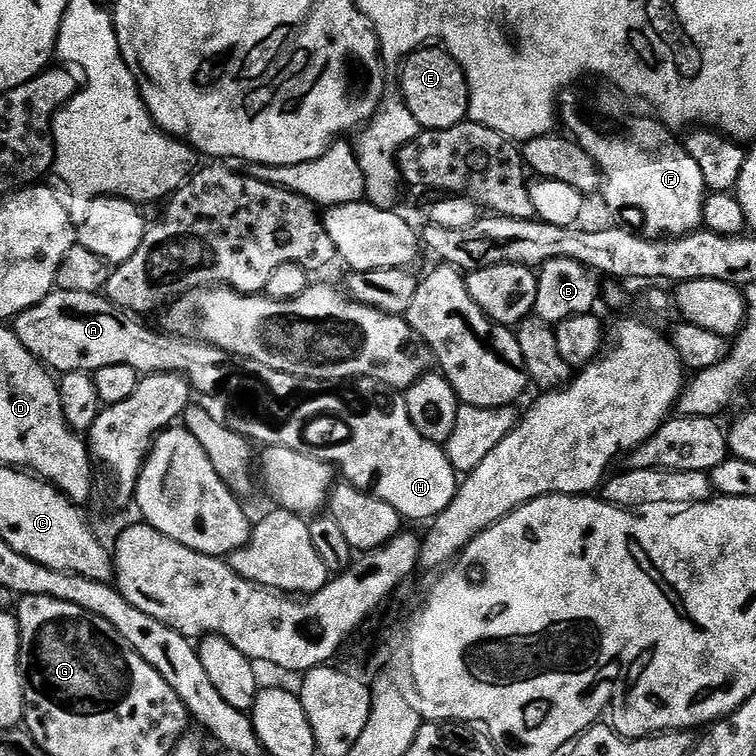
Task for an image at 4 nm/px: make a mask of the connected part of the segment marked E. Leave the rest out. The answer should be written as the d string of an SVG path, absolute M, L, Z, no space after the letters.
M421 46L403 61L400 72L402 103L414 114L424 130L446 130L469 119L468 79L455 60L443 47Z

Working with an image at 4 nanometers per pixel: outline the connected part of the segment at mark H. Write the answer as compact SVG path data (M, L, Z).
M403 399L397 404L392 404L390 412L378 412L378 432L356 432L341 445L334 445L329 449L317 447L314 455L322 462L335 466L339 475L341 472L344 475L341 477L356 488L371 489L372 479L376 479L376 488L374 487L376 497L394 506L394 510L398 510L398 514L405 521L431 521L439 516L442 510L446 510L446 506L456 497L458 474L452 469L447 451L441 445L430 442L422 438L422 434L418 434L414 422L410 422L408 405Z

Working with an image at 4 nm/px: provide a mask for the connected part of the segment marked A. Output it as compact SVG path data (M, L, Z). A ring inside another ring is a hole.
M53 290L46 298L42 298L42 302L15 317L14 331L30 355L60 374L94 374L102 370L102 366L125 364L141 374L179 372L199 393L201 390L210 390L230 366L228 352L221 348L199 344L196 340L182 340L163 331L151 332L146 325L136 321L139 319L120 320L119 315L121 313L103 295Z

